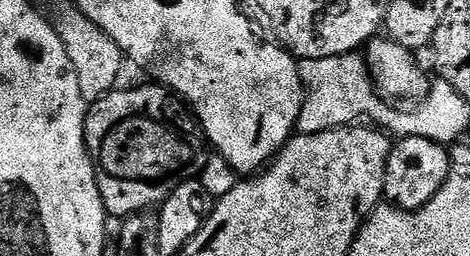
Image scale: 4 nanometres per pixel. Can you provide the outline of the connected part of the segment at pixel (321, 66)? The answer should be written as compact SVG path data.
M350 52L332 58L304 59L299 62L303 83L302 113L299 130L305 135L330 131L332 128L353 126L368 115L378 116L377 124L395 138L420 136L422 131L410 131L402 121L402 115L384 105L370 76L365 58Z

